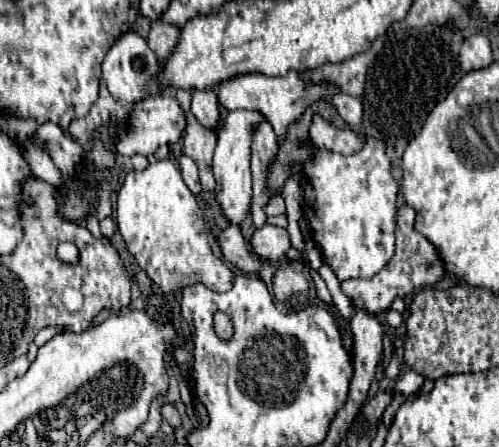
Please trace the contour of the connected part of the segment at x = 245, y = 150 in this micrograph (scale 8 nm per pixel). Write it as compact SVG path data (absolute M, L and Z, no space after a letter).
M234 110L228 112L224 118L224 126L218 132L218 146L214 152L212 172L216 178L216 198L214 202L220 206L224 218L230 224L240 226L246 216L250 214L250 200L252 200L252 178L250 178L250 144L252 144L252 130L262 120L260 112L250 110Z

